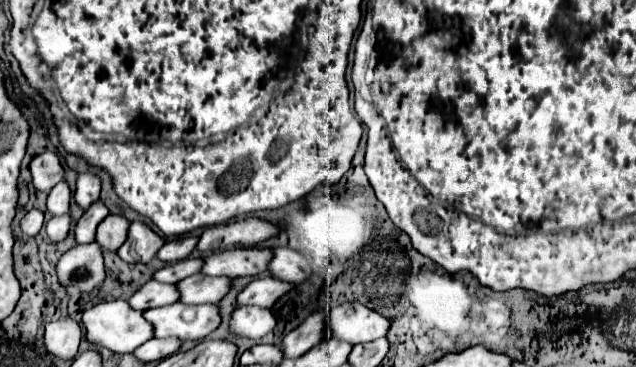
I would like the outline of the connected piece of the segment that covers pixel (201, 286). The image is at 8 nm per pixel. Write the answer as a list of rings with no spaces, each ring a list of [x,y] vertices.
[[[204,273],[190,275],[178,283],[182,303],[218,303],[230,291],[230,277],[210,277]]]

